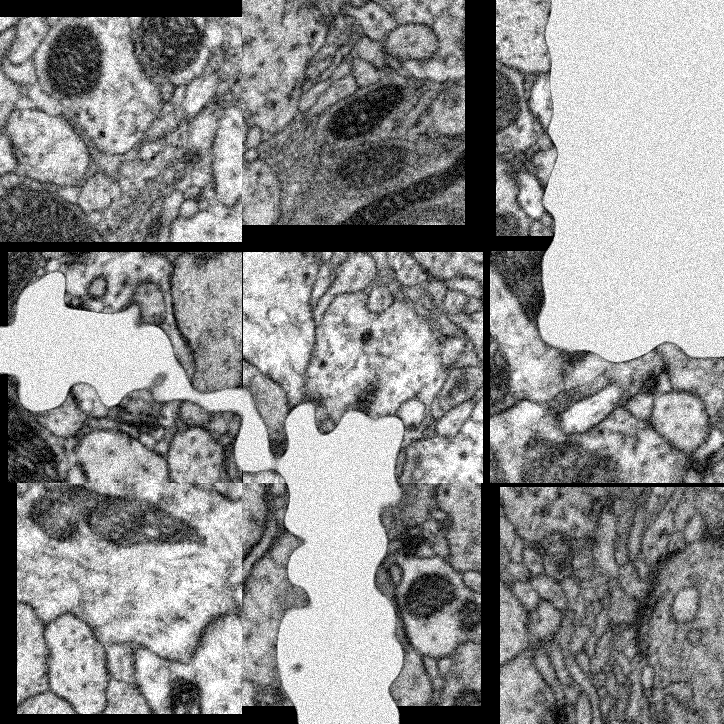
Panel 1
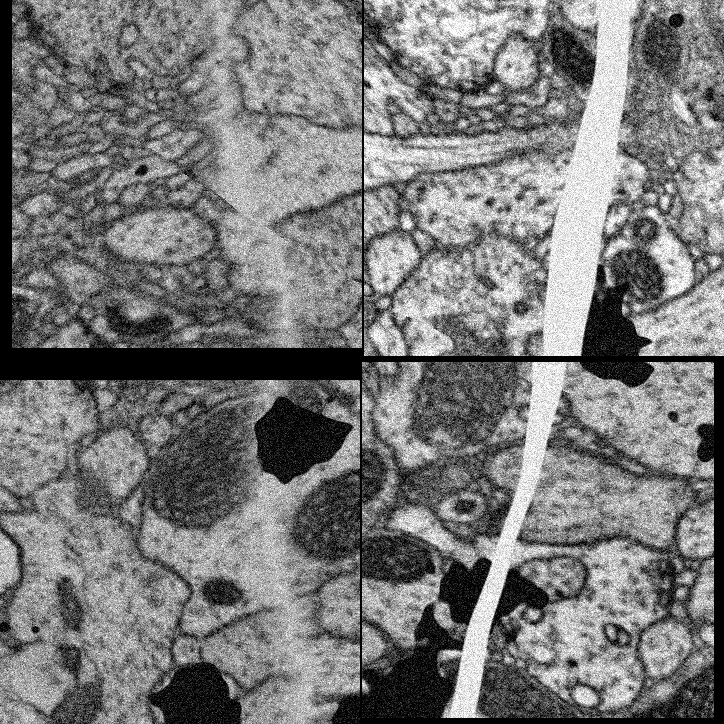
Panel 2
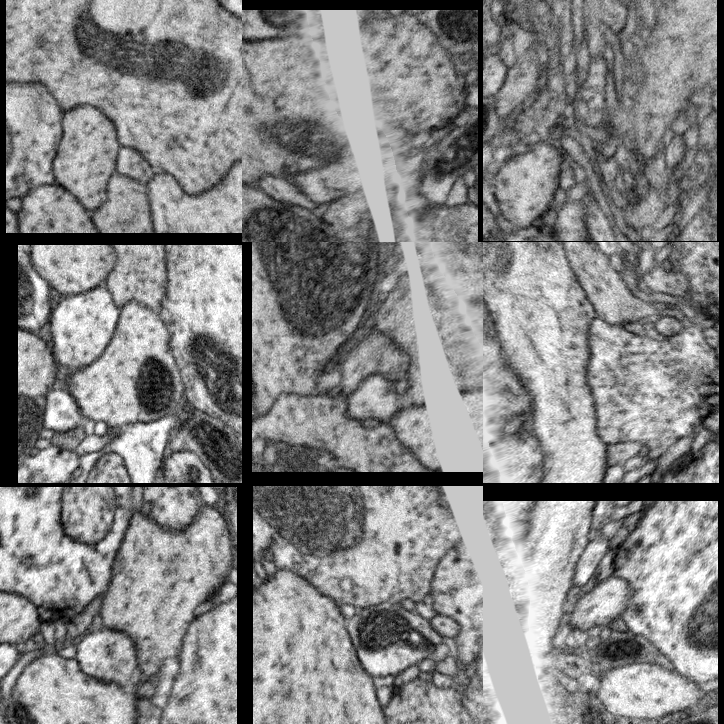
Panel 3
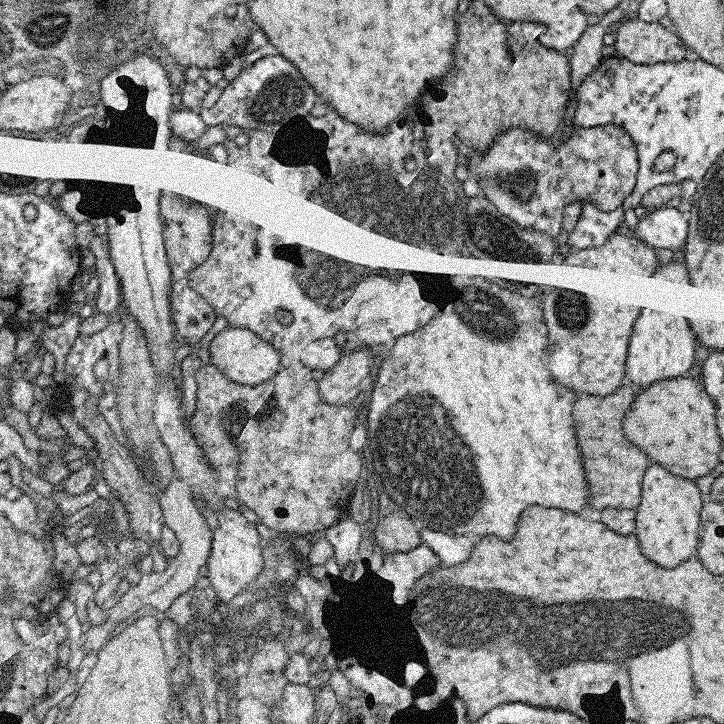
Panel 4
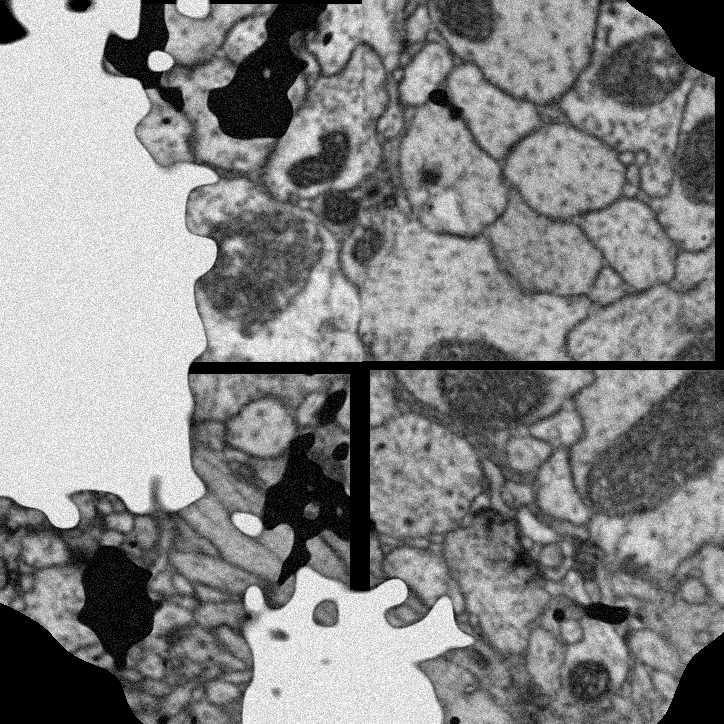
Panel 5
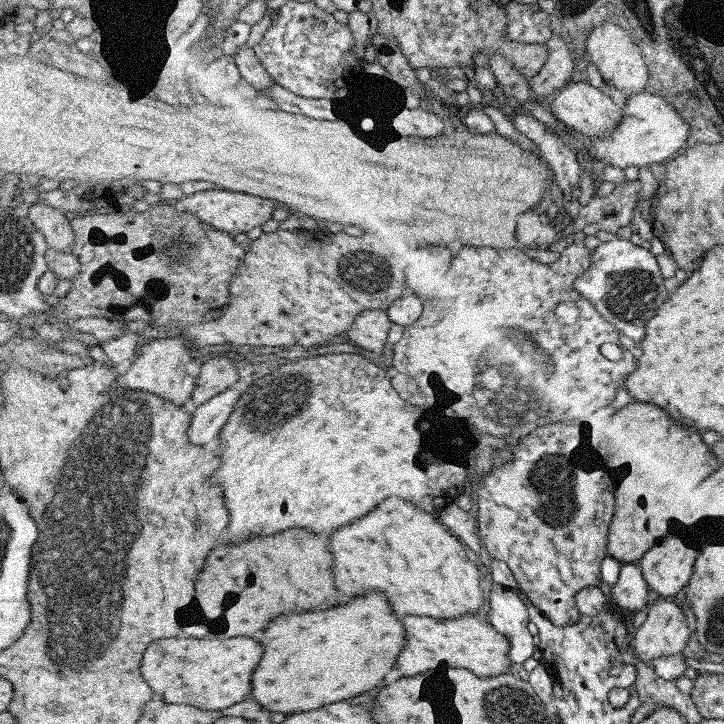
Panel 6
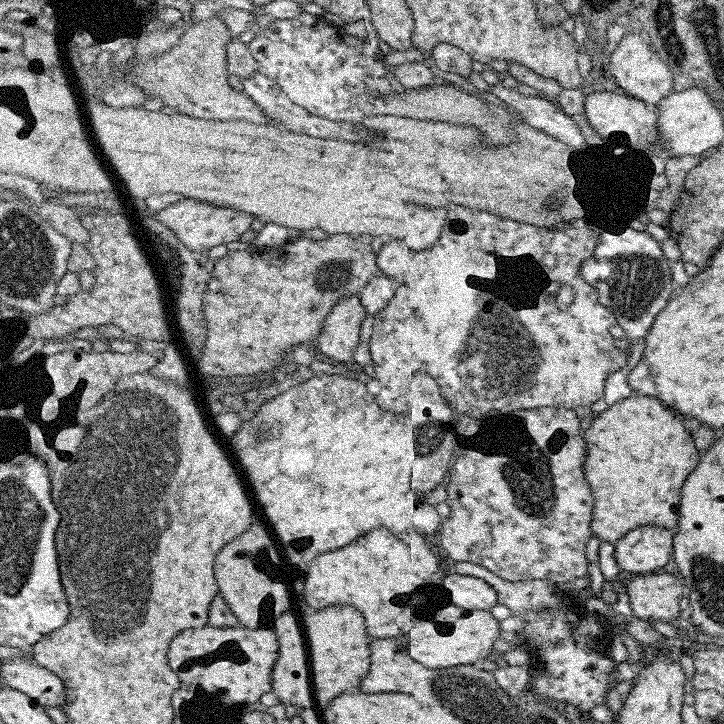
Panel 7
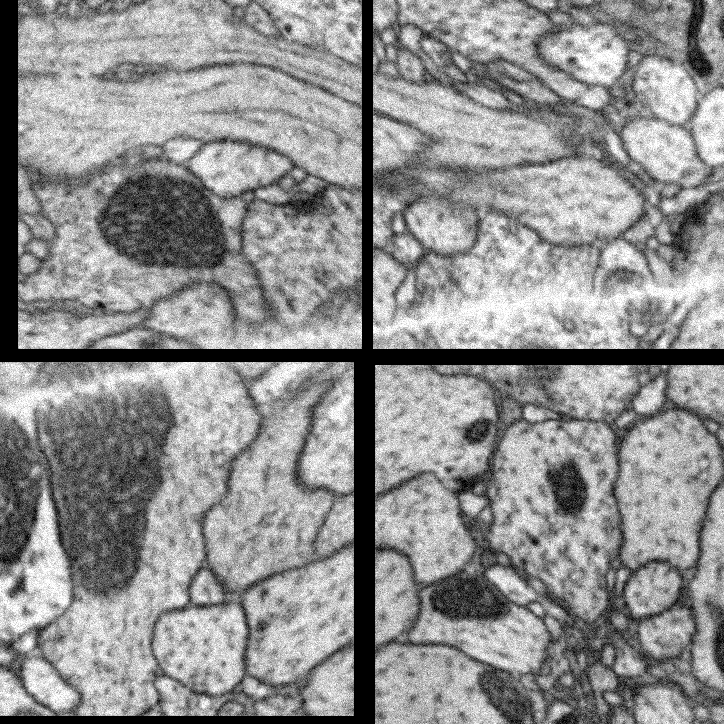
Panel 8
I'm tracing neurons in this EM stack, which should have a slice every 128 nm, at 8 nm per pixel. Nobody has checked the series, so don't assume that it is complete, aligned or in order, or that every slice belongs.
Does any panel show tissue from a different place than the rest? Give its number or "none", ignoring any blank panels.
none

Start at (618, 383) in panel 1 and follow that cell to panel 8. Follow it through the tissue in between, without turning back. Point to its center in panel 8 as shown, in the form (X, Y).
(378, 295)

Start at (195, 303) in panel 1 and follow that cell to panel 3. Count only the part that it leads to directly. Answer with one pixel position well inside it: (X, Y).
(160, 578)

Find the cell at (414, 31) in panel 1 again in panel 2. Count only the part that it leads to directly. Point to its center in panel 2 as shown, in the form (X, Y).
(518, 64)

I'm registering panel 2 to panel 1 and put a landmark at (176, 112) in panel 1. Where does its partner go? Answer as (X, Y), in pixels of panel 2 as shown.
(83, 320)

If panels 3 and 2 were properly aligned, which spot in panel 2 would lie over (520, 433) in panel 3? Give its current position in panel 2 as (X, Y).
(398, 195)

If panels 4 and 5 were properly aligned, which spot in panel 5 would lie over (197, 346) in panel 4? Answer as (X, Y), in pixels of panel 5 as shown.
(234, 458)

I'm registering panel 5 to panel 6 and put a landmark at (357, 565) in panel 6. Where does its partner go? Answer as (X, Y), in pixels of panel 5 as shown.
(478, 210)

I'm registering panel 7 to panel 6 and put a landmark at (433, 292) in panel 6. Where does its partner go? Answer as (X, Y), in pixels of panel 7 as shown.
(400, 288)

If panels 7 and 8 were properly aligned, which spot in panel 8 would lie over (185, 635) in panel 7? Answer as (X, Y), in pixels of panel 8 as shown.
(163, 620)

